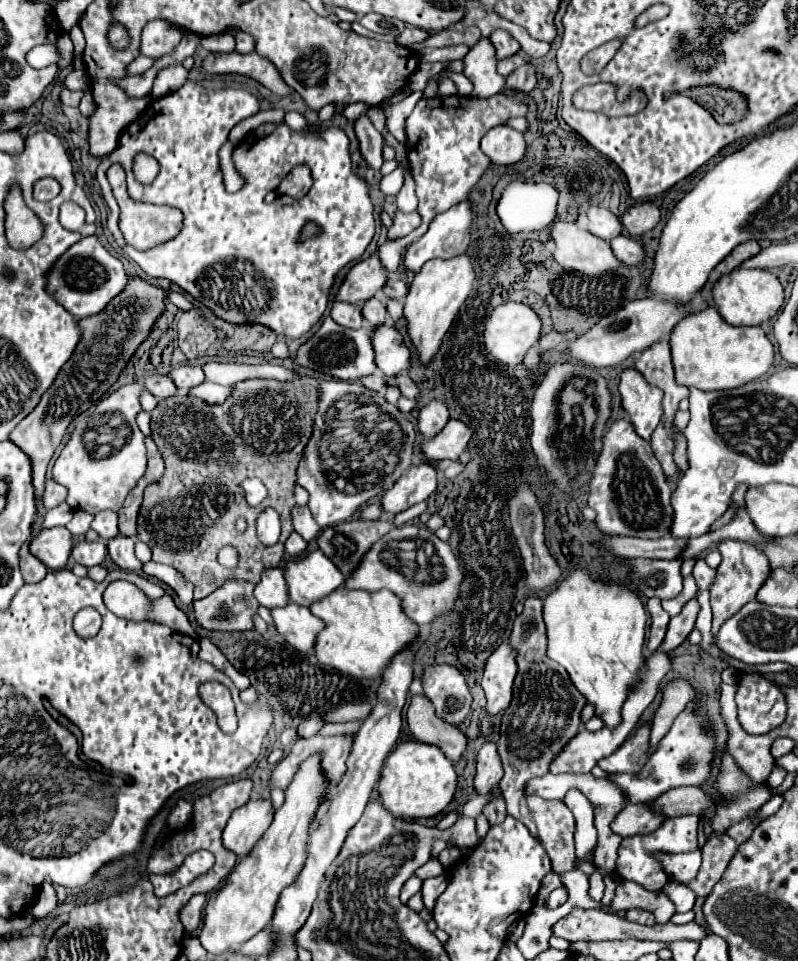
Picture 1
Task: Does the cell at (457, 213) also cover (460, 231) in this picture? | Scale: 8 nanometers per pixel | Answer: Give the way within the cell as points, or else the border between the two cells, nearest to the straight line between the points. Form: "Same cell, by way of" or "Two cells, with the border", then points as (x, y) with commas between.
Same cell, by way of (458, 222)

